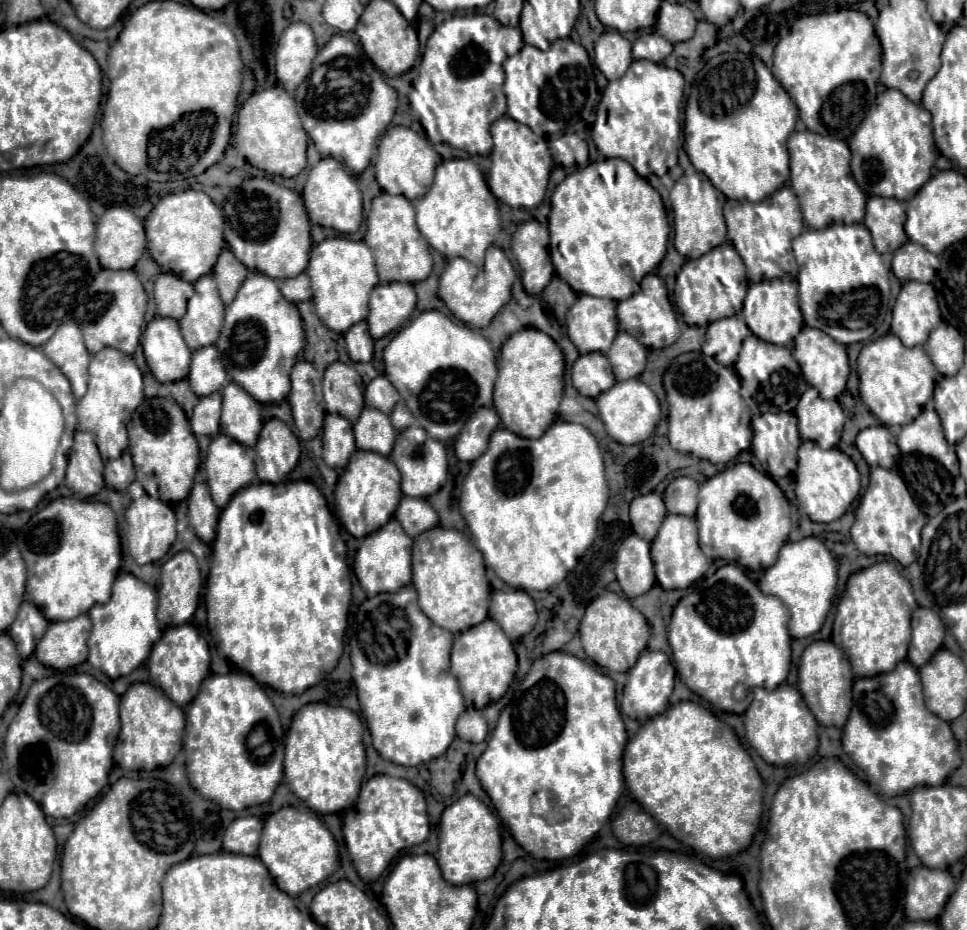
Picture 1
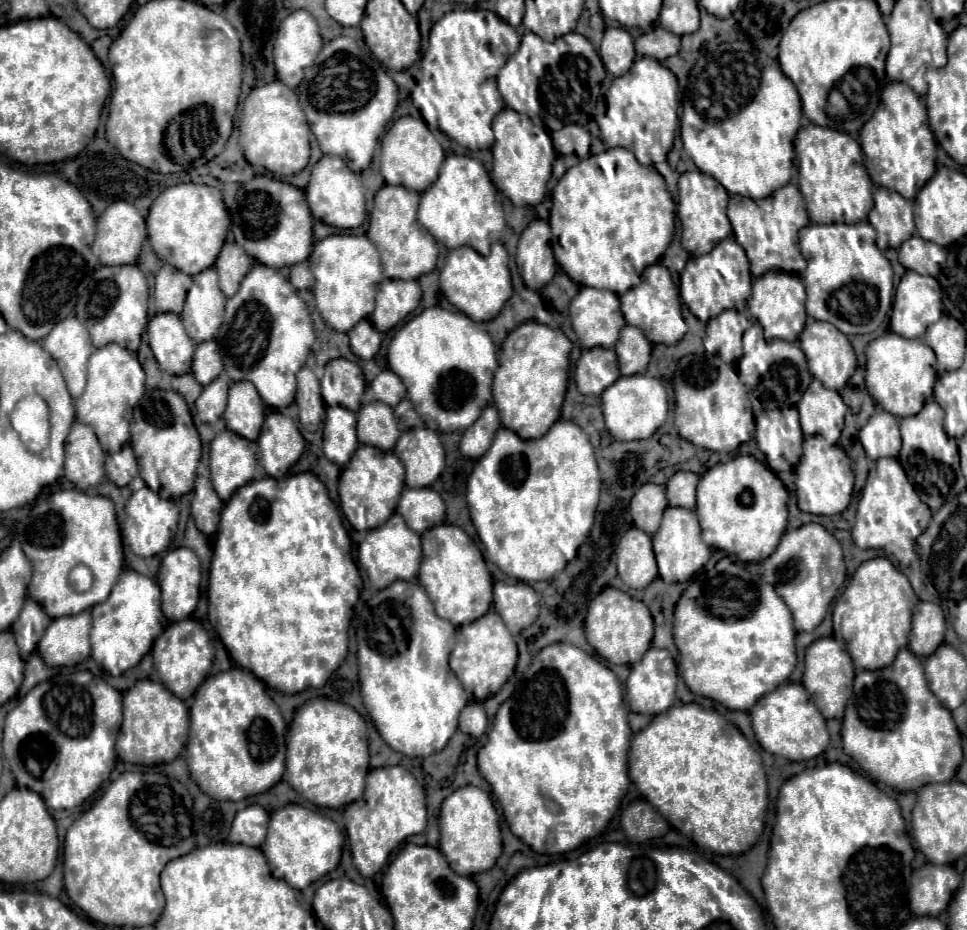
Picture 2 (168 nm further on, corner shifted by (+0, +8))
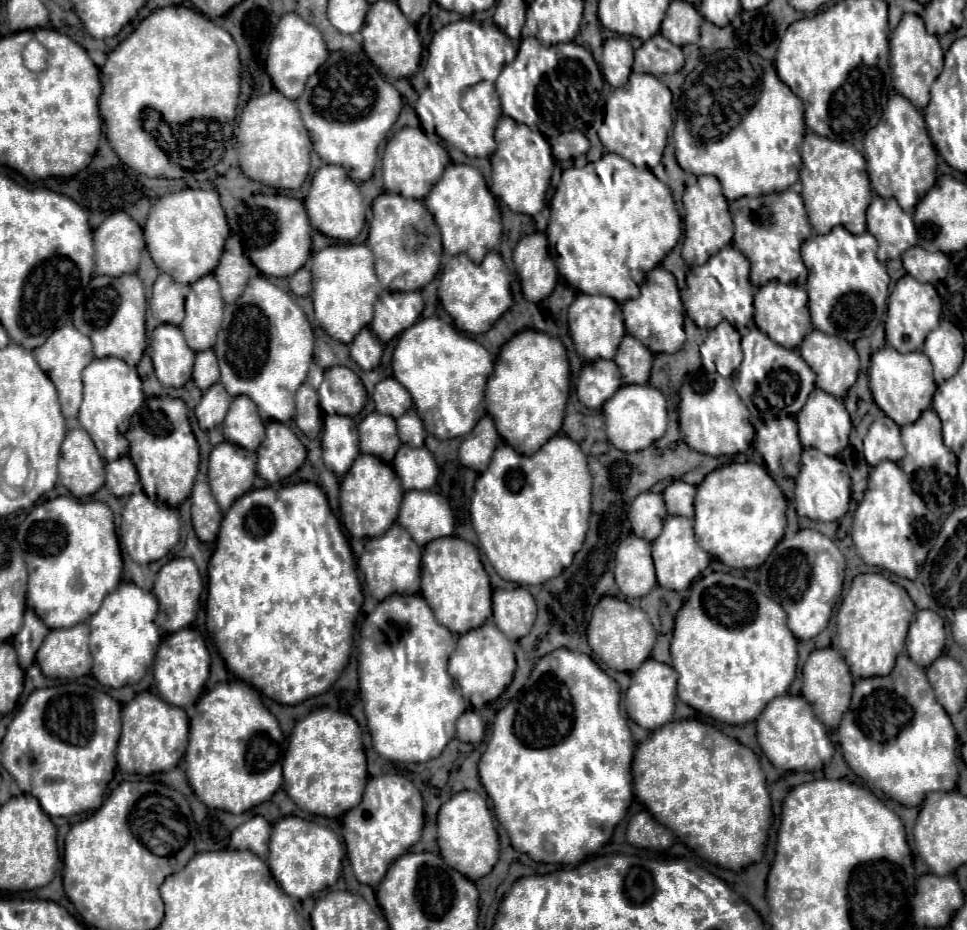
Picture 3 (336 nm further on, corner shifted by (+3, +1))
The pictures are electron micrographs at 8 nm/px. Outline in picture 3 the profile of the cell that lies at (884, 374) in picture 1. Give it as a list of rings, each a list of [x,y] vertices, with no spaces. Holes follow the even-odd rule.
[[[889,346],[877,350],[871,356],[869,388],[873,392],[873,400],[877,402],[877,406],[899,426],[913,424],[921,416],[921,412],[929,410],[933,394],[937,390],[935,380],[933,380],[931,362],[923,352],[901,354]]]

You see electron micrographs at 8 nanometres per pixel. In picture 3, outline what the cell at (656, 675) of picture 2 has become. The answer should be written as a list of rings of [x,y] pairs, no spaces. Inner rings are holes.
[[[645,660],[637,672],[633,672],[633,684],[625,692],[625,710],[629,718],[647,730],[657,730],[659,726],[673,720],[675,714],[675,696],[677,696],[677,672],[661,662]]]

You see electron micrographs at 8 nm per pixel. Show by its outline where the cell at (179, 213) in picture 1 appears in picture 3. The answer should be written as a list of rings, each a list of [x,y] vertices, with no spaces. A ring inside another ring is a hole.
[[[185,188],[165,194],[153,204],[143,232],[147,250],[157,268],[181,284],[193,284],[193,280],[211,274],[217,266],[229,236],[229,224],[215,190]]]

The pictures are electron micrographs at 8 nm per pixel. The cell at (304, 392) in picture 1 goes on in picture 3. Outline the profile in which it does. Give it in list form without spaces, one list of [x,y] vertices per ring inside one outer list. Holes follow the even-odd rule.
[[[303,384],[303,386],[297,390],[295,402],[297,402],[297,416],[295,416],[297,428],[299,428],[307,438],[317,438],[323,428],[324,418],[327,415],[331,415],[323,412],[321,402],[319,402],[319,392],[315,392],[309,384]]]

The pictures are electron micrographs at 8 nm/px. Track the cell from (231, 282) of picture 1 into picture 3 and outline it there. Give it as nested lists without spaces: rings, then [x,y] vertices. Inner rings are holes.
[[[223,252],[213,274],[221,286],[221,296],[227,304],[233,304],[237,300],[237,296],[241,296],[251,270],[253,270],[253,264],[247,256]]]

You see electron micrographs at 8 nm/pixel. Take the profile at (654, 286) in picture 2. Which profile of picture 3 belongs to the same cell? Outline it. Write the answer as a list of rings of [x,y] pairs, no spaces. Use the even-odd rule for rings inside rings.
[[[665,268],[651,270],[641,284],[641,296],[627,300],[623,304],[623,320],[627,334],[637,336],[637,340],[641,340],[655,354],[657,352],[673,354],[681,350],[686,340],[684,328],[687,318],[675,276]]]

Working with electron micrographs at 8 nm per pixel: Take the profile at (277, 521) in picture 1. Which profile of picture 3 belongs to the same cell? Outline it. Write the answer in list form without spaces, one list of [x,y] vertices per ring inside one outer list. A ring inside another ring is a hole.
[[[299,482],[293,484],[289,488],[265,488],[265,490],[251,490],[245,496],[241,496],[227,512],[217,536],[217,546],[213,552],[208,565],[208,596],[207,596],[207,630],[213,640],[219,654],[223,656],[227,670],[231,674],[235,674],[237,678],[241,678],[247,684],[251,684],[253,688],[261,690],[267,698],[279,702],[279,704],[299,704],[311,696],[319,696],[323,692],[327,692],[333,682],[339,678],[339,674],[343,672],[343,668],[349,662],[349,654],[351,654],[351,634],[353,634],[353,626],[355,626],[355,618],[361,610],[363,604],[363,592],[357,580],[357,572],[355,572],[355,560],[350,544],[342,531],[340,521],[336,516],[331,514],[329,502],[323,494],[323,490],[317,484],[311,482]]]

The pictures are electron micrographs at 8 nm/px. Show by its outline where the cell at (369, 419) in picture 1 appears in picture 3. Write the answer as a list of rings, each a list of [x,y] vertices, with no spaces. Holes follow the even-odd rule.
[[[371,412],[359,422],[359,446],[363,454],[373,454],[391,464],[397,448],[401,446],[395,420],[385,414]]]

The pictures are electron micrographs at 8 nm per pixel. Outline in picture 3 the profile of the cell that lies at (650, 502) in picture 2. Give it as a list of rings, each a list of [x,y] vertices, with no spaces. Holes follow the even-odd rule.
[[[641,492],[629,510],[629,522],[635,536],[643,540],[655,540],[661,534],[663,520],[667,518],[667,510],[663,504],[663,496],[655,492]]]

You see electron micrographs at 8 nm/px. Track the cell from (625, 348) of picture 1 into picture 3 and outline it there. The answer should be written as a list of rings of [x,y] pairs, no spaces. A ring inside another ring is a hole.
[[[627,334],[617,350],[615,364],[621,370],[623,384],[645,384],[653,366],[653,352],[649,352],[637,338]]]

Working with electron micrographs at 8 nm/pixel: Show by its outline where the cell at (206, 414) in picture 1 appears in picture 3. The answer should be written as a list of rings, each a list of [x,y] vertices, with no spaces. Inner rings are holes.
[[[221,382],[213,384],[213,386],[203,394],[199,406],[195,408],[199,426],[201,426],[203,430],[209,430],[209,428],[219,426],[219,424],[225,420],[225,412],[229,410],[229,404],[231,404],[231,396],[225,392],[223,384],[221,384]]]

